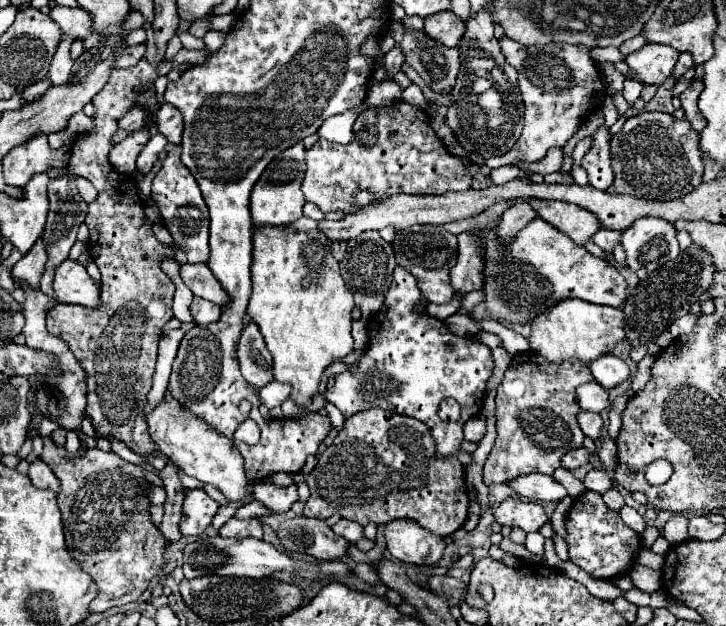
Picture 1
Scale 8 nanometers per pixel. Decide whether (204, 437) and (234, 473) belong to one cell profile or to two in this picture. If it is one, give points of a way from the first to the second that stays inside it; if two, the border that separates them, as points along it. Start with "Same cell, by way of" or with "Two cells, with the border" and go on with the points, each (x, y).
Same cell, by way of (219, 455)

